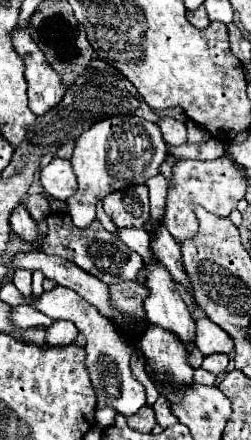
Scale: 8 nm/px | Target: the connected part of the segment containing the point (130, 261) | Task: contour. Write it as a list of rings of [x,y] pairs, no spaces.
[[[50,213],[46,217],[46,225],[48,225],[48,235],[40,249],[42,253],[60,255],[60,257],[76,263],[86,273],[98,277],[106,285],[114,285],[120,281],[134,281],[140,277],[140,269],[144,267],[142,257],[136,251],[128,249],[116,235],[108,233],[98,219],[94,219],[86,229],[78,229],[78,227],[74,227],[70,215]]]

